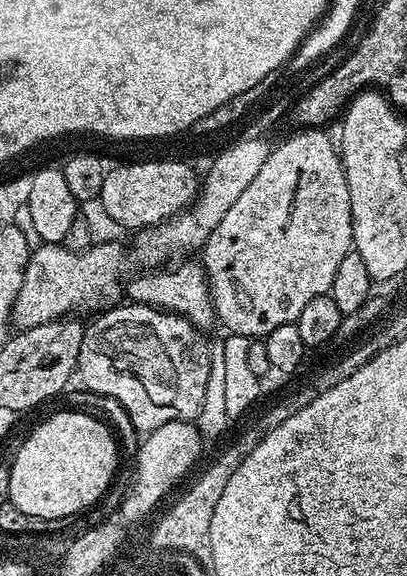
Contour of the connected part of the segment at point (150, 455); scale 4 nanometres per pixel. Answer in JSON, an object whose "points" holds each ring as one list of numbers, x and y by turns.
{"points":[[170,421,149,431,145,438,136,456,134,478,122,502,122,516,128,522,142,521,157,506,174,483,187,474,204,444,197,425,191,421]]}

